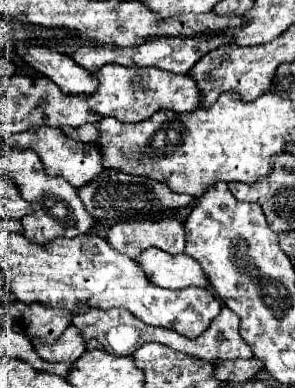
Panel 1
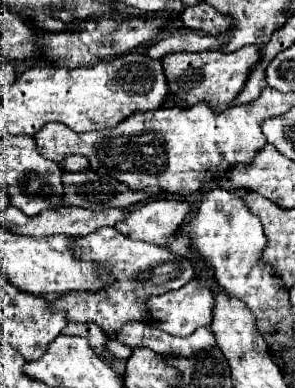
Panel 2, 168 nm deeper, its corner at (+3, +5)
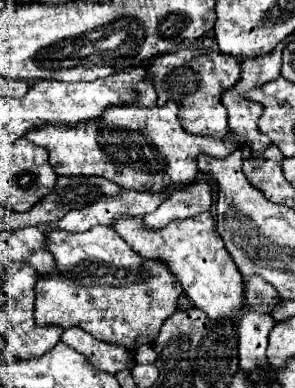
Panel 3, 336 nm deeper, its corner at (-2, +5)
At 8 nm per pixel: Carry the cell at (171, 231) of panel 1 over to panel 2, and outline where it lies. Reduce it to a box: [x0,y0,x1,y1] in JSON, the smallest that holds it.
[115,199,191,245]

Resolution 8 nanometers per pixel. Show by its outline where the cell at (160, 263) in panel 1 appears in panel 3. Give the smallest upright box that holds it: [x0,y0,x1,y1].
[34,227,182,351]

